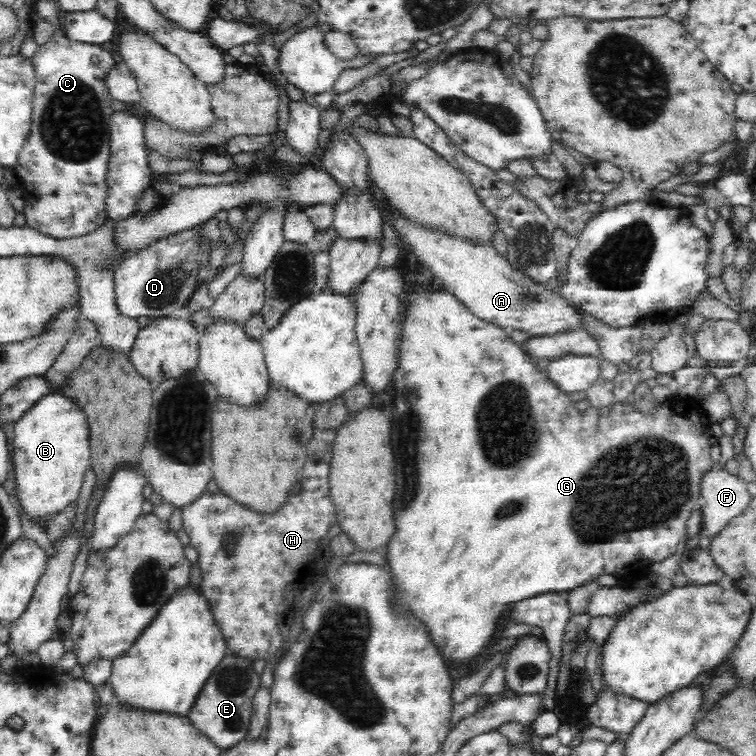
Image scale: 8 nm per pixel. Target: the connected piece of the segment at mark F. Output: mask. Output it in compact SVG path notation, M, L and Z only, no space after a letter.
M718 468L704 476L701 494L706 496L706 502L699 505L702 534L714 539L732 520L744 513L753 499L746 486L740 477Z

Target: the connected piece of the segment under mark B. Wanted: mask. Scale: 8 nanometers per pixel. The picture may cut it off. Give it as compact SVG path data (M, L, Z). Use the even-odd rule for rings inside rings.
M54 391L38 401L39 404L14 425L12 498L18 500L19 512L32 522L32 526L46 531L46 524L77 500L82 478L90 468L91 452L86 419L71 399Z

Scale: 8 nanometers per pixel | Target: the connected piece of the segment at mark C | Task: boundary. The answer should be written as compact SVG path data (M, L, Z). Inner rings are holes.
M60 28L55 29L55 31L52 33L52 36L49 36L47 41L44 41L42 44L38 45L38 48L32 53L31 63L33 64L33 69L35 70L36 76L32 112L32 128L30 136L28 136L24 146L19 152L18 162L16 162L14 170L16 170L16 173L21 180L20 184L23 192L29 192L32 196L34 196L34 198L32 198L30 202L26 202L27 205L22 212L26 217L26 226L33 228L46 236L50 236L56 240L80 238L100 230L100 228L102 228L102 226L104 226L108 220L104 204L104 175L107 169L105 164L107 163L108 157L111 153L111 150L109 149L109 120L115 112L112 111L112 108L110 108L110 106L112 106L113 98L109 95L109 90L105 81L107 80L108 74L114 70L117 64L116 58L114 58L114 56L112 56L112 52L108 52L104 46L97 44L84 44L68 40L63 29Z

